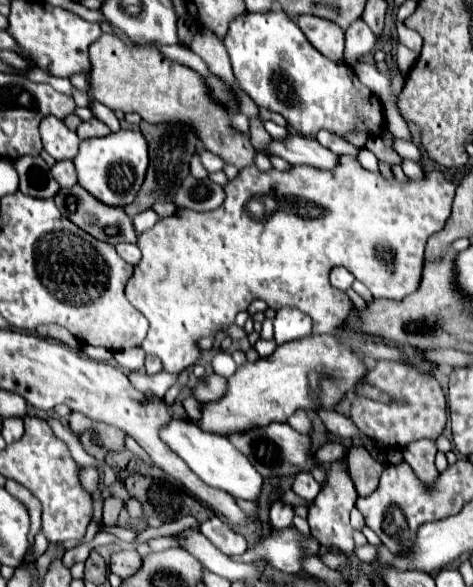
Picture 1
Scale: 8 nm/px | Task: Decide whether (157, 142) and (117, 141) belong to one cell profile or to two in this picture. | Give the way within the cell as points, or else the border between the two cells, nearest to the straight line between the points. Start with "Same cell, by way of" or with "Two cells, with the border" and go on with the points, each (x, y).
Two cells, with the border (137, 129), (140, 132), (142, 132), (144, 138), (146, 139), (146, 142), (148, 143), (149, 166), (145, 175), (144, 182)

